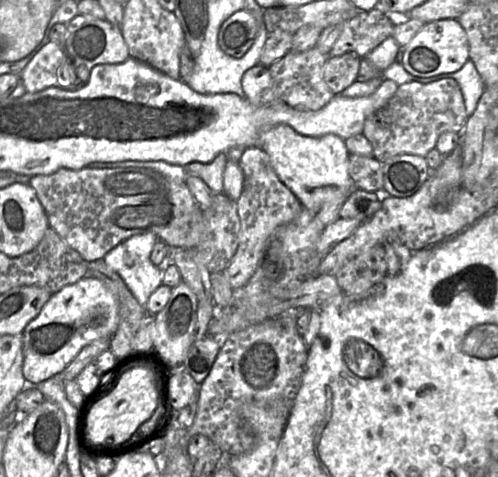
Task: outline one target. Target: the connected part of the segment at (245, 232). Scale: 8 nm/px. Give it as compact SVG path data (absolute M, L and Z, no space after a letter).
M249 147L243 150L238 163L244 176L243 189L236 200L240 219L239 243L234 257L224 269L233 290L244 287L250 280L272 232L278 226L296 219L303 209L299 200L277 176L269 155L260 147Z

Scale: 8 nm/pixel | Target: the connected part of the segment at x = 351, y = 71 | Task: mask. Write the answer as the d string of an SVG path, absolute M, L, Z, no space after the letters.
M352 54L328 58L323 68L323 79L334 95L341 94L357 81L361 59Z

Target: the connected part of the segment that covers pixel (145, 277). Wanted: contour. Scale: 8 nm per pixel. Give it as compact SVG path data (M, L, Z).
M154 233L134 235L113 248L104 257L103 261L116 272L124 281L140 305L145 306L151 294L162 285L164 269L154 265L150 256L156 241Z

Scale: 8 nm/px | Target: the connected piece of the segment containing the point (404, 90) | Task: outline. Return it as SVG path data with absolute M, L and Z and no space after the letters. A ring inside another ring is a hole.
M442 79L428 84L411 82L398 86L387 104L365 120L363 134L373 147L373 157L384 164L399 155L425 157L435 148L441 134L461 134L467 121L463 95L454 79Z

